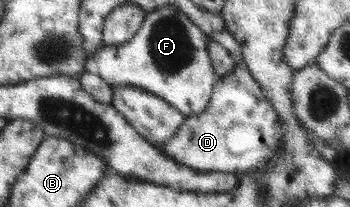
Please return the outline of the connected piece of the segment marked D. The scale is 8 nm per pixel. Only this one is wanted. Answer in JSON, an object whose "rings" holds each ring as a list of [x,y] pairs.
{"rings":[[[237,62],[235,70],[217,79],[203,112],[185,122],[171,139],[157,145],[159,152],[177,164],[185,164],[205,172],[253,172],[265,170],[267,162],[275,158],[283,144],[283,127],[279,113],[263,95],[259,83],[253,79],[244,64]]]}

